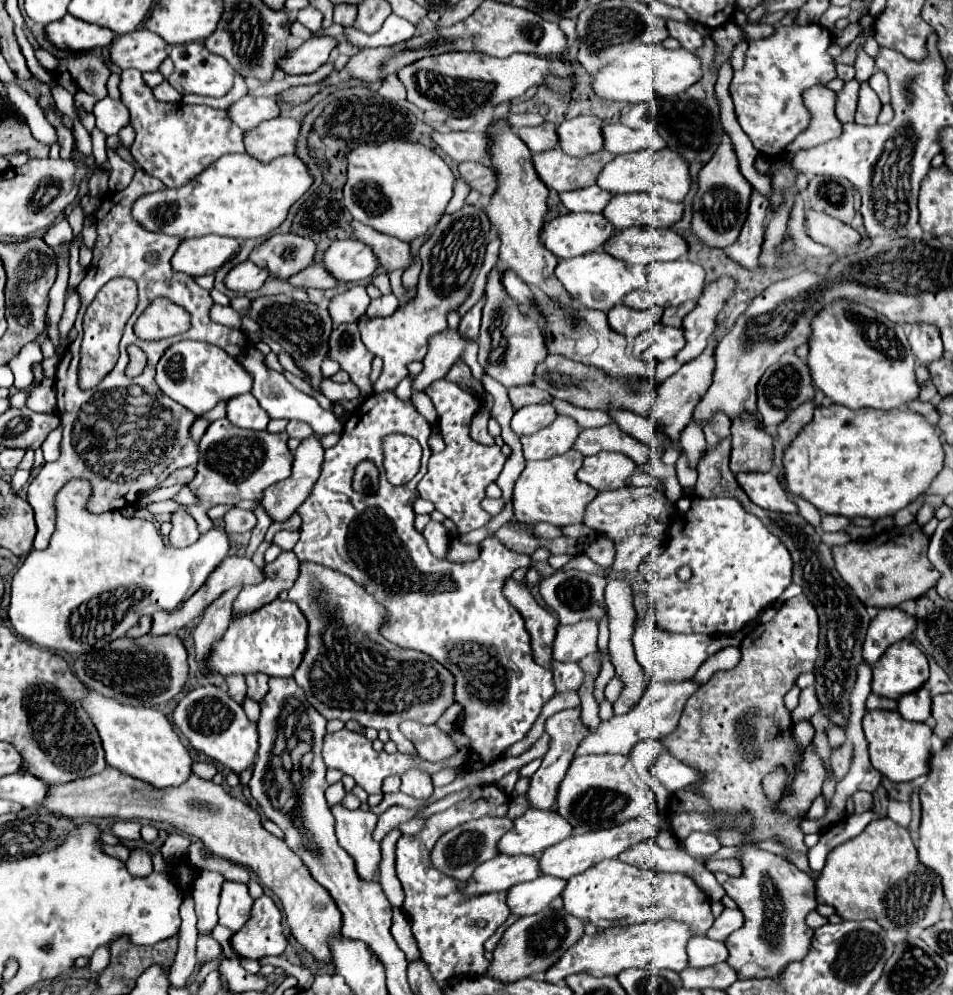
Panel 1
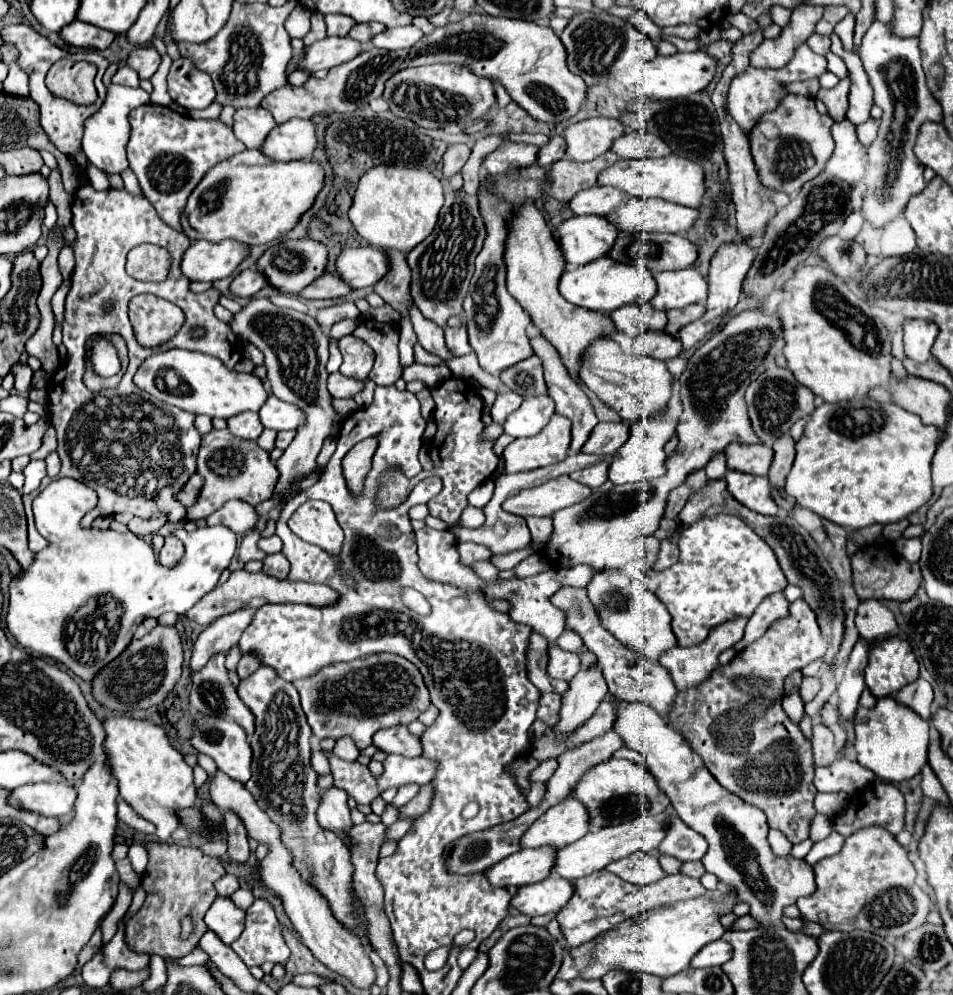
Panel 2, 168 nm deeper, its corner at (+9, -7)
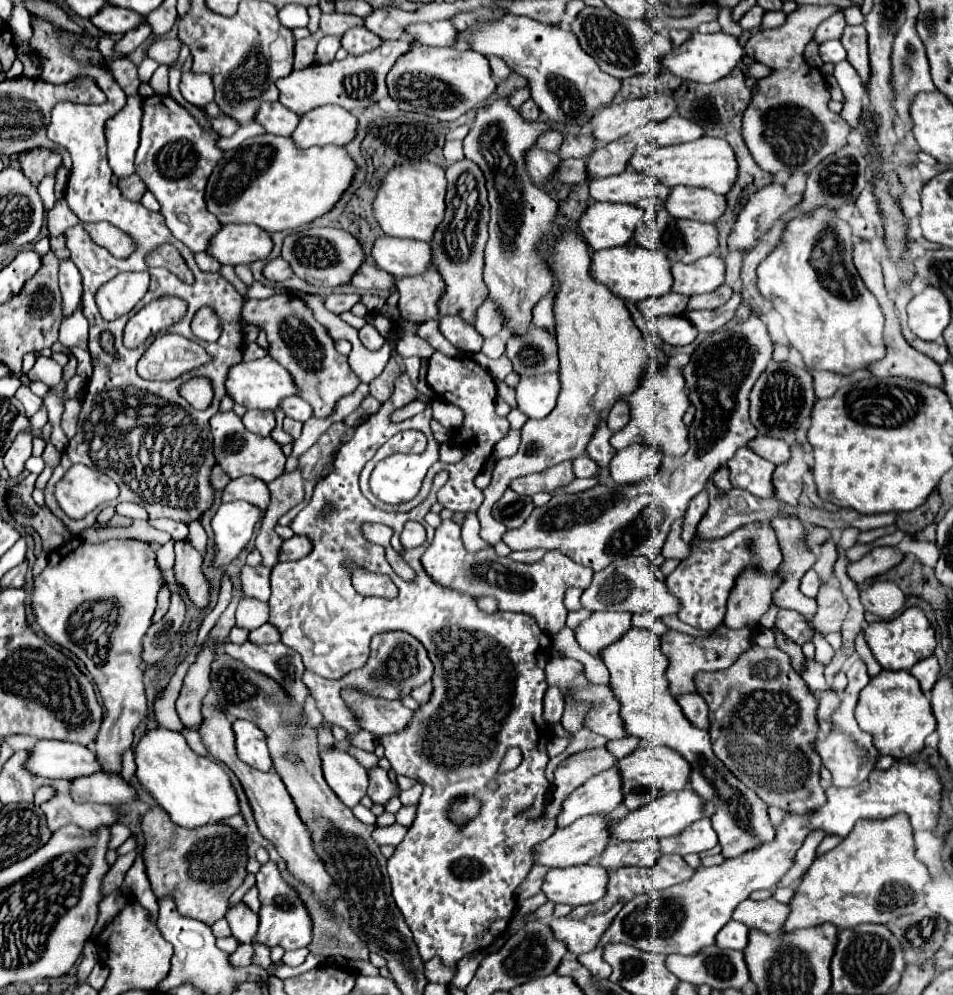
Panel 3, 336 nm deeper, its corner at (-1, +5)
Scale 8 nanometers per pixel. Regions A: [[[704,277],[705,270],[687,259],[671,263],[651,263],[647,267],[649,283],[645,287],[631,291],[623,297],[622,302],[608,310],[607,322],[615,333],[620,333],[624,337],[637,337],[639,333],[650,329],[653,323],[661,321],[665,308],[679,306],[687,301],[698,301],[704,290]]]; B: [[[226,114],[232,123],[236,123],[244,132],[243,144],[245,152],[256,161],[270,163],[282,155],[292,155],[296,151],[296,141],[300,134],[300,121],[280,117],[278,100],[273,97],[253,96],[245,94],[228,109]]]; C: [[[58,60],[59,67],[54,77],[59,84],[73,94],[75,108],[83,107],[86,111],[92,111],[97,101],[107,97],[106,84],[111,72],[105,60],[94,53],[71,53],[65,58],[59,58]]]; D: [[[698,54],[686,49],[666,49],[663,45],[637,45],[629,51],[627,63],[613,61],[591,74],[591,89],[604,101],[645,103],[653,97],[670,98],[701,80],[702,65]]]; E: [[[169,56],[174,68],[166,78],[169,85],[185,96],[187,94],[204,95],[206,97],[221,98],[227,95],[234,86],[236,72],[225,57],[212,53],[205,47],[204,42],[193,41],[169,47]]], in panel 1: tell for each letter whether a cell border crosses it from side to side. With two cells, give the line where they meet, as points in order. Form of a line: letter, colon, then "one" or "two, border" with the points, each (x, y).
A: two, border (622, 301), (628, 307), (635, 309), (644, 309), (654, 305), (663, 309)
B: two, border (279, 116), (264, 119), (253, 128), (244, 132)
C: one
D: one
E: one

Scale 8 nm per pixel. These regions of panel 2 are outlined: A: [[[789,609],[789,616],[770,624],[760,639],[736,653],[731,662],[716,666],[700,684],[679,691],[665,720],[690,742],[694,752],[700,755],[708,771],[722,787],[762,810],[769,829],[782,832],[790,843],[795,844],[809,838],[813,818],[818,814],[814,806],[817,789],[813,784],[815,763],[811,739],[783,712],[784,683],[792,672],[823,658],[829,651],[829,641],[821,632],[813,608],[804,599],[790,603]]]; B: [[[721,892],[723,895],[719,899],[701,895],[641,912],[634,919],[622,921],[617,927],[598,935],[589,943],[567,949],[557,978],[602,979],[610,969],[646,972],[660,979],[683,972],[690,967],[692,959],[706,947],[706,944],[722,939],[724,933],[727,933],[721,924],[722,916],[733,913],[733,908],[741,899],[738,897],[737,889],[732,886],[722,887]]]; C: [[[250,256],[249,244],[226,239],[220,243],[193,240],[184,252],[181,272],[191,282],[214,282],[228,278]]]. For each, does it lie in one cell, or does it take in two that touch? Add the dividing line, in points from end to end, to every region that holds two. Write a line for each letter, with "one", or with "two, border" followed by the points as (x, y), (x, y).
A: one
B: one
C: one

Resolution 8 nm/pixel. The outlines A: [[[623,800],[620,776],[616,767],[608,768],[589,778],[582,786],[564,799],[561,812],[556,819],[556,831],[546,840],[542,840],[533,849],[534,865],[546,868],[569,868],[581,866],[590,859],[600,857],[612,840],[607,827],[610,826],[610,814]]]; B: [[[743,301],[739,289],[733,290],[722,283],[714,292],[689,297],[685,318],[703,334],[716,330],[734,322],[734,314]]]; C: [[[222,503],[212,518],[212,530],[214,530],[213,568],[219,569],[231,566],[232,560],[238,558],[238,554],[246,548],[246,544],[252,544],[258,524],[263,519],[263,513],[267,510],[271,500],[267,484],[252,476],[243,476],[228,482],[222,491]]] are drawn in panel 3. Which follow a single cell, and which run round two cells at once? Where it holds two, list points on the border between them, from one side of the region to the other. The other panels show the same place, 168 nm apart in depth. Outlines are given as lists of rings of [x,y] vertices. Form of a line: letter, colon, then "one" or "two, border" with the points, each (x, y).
A: two, border (609, 815), (589, 814), (578, 817), (565, 826), (557, 827)
B: two, border (734, 290), (721, 305), (712, 309), (693, 309), (685, 315)
C: two, border (222, 503), (229, 500), (243, 499), (252, 503), (263, 512)

